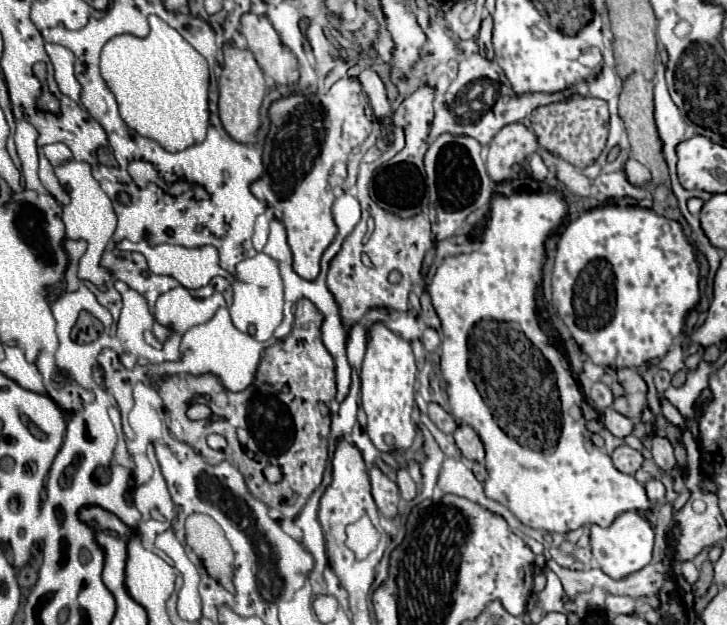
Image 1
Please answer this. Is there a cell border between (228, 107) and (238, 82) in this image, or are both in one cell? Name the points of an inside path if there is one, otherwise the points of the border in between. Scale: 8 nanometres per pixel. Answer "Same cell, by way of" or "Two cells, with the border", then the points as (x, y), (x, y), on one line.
Same cell, by way of (225, 97)

